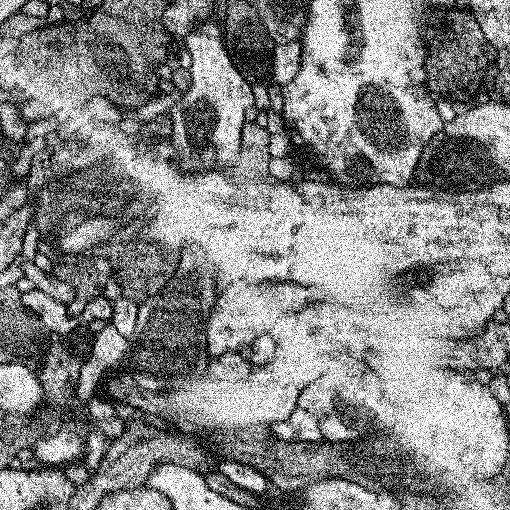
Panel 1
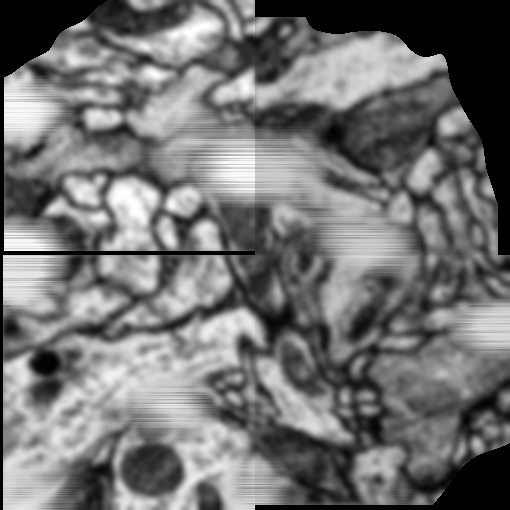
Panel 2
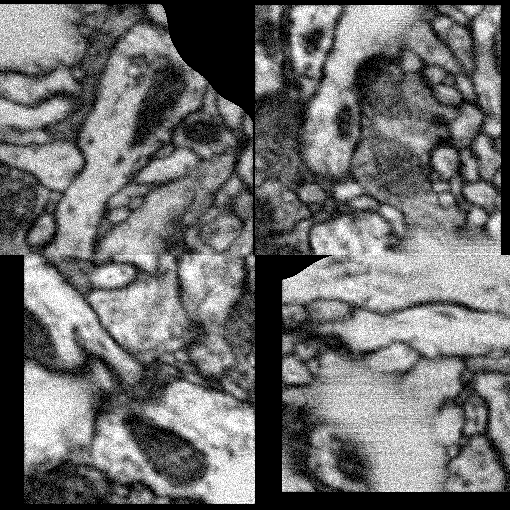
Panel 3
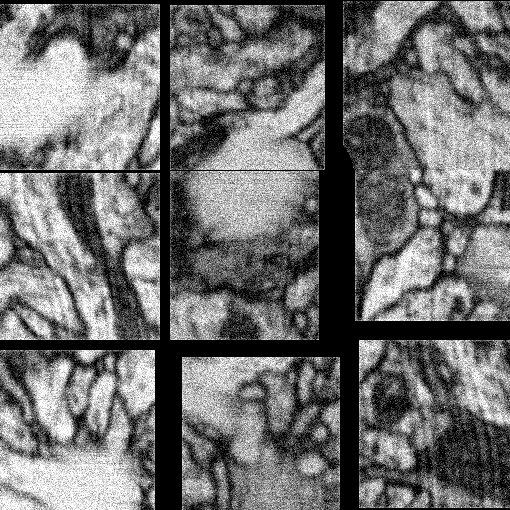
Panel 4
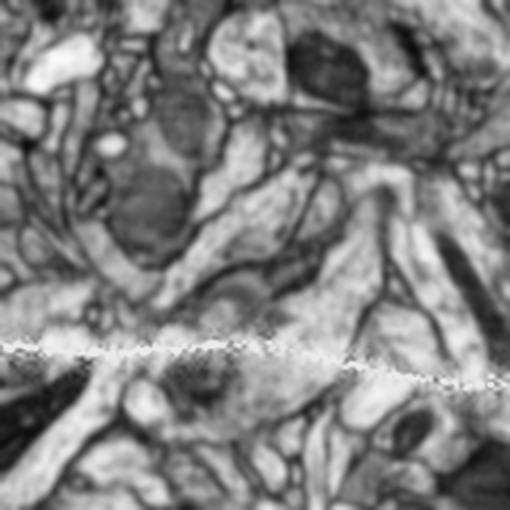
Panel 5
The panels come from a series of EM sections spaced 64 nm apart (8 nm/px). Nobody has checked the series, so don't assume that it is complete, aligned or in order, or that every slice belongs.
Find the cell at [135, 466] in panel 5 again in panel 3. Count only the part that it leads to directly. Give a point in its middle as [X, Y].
[16, 87]

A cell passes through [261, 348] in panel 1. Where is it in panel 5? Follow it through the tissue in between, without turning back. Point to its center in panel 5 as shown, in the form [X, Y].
[315, 456]

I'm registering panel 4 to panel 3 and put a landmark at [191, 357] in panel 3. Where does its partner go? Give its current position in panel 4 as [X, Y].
[4, 250]

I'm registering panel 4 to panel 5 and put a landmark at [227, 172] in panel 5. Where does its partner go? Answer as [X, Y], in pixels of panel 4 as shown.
[400, 269]

